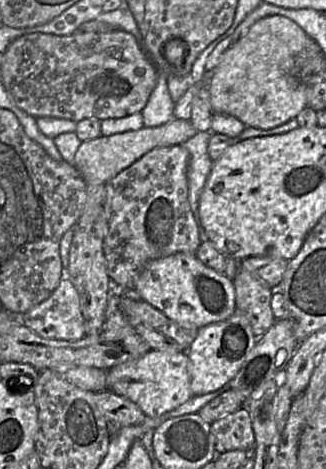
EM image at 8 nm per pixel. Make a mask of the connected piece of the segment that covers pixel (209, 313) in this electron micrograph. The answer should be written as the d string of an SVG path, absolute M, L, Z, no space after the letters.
M180 252L150 261L141 271L135 291L169 319L198 328L228 319L236 311L232 279L200 262L195 254Z

